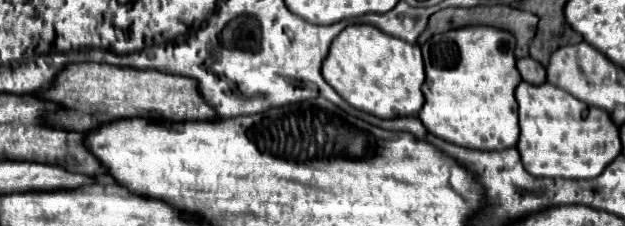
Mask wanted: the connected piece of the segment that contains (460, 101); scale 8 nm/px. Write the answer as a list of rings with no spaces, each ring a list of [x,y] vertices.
[[[464,26],[442,32],[424,42],[422,54],[426,64],[426,82],[422,86],[422,92],[426,96],[426,104],[420,110],[418,118],[422,120],[426,130],[440,136],[442,140],[476,150],[504,150],[516,146],[520,128],[514,90],[522,82],[522,76],[516,68],[514,48],[516,48],[514,36],[506,30],[492,26]]]

